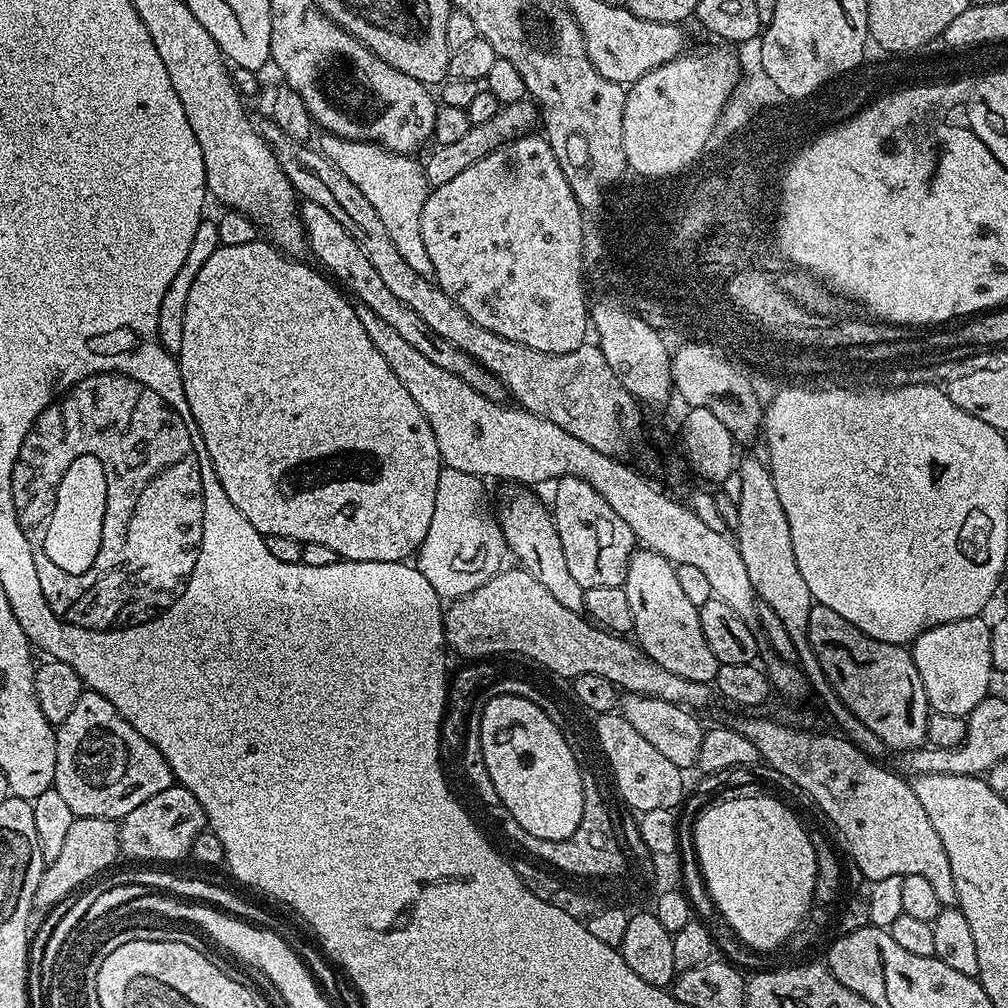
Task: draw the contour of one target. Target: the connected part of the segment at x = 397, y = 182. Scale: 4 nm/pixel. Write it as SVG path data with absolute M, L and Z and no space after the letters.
M324 132L320 135L319 151L334 162L350 182L358 186L369 199L386 227L388 235L400 249L400 256L423 277L434 278L434 266L426 244L422 240L421 218L426 198L432 186L424 173L423 165L405 153L392 152L375 141L347 140L342 136Z

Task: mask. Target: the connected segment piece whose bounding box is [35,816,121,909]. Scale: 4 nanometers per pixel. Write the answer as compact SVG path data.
M97 816L77 818L66 834L66 843L62 846L58 858L54 858L54 862L50 862L45 867L42 878L38 882L35 907L52 908L59 900L66 899L68 895L71 897L81 886L107 873L113 867L111 864L115 862L116 856L120 855L120 830L117 821Z

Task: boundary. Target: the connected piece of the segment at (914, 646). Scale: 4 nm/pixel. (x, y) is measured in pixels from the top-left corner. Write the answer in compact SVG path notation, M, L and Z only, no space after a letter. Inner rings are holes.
M971 616L958 622L946 622L920 633L910 645L918 678L926 690L928 707L932 712L954 714L967 718L990 694L994 669L990 658L992 630L989 621Z

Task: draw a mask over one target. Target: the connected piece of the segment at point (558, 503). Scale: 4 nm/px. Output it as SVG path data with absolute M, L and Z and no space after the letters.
M562 476L555 481L556 493L550 499L552 520L556 523L558 538L562 538L562 550L566 554L566 562L570 575L578 581L578 586L593 588L594 586L622 586L626 582L626 574L630 566L630 558L638 541L635 534L614 514L610 502L590 484L578 476Z

